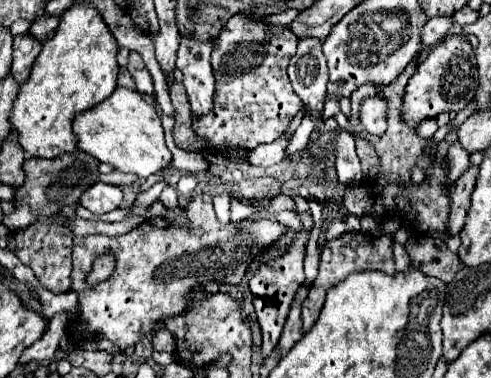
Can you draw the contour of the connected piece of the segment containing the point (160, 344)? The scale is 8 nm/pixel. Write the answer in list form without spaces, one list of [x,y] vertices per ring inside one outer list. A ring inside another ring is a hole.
[[[159,329],[159,331],[155,331],[155,335],[153,335],[153,349],[155,351],[167,351],[167,353],[173,353],[175,349],[175,337],[167,331],[167,329]]]

